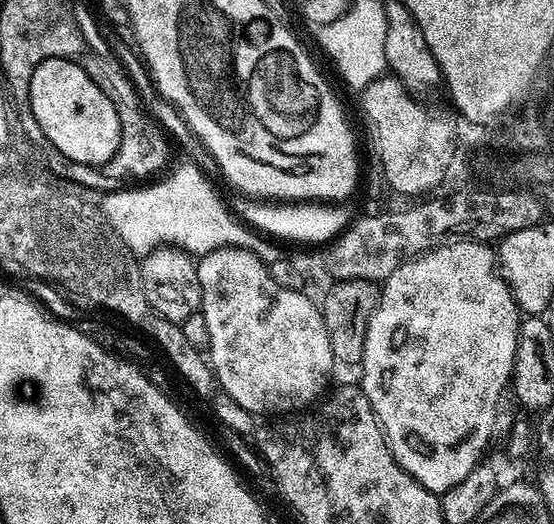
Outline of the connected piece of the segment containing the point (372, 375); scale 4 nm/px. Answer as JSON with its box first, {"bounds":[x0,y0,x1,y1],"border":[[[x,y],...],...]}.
{"bounds":[360,241,519,493],"border":[[[473,241],[444,243],[432,251],[425,251],[415,259],[409,259],[407,263],[401,263],[381,284],[378,304],[371,313],[364,341],[363,359],[360,364],[360,371],[362,371],[360,386],[362,392],[368,397],[375,419],[386,435],[386,444],[389,445],[394,459],[421,487],[426,487],[435,493],[447,491],[452,489],[452,485],[464,481],[464,477],[468,477],[468,473],[472,473],[472,469],[479,466],[481,459],[478,458],[481,457],[482,450],[487,450],[490,442],[496,401],[507,390],[514,373],[519,322],[518,305],[514,301],[514,294],[511,293],[510,287],[500,274],[495,248],[484,243]]]}

